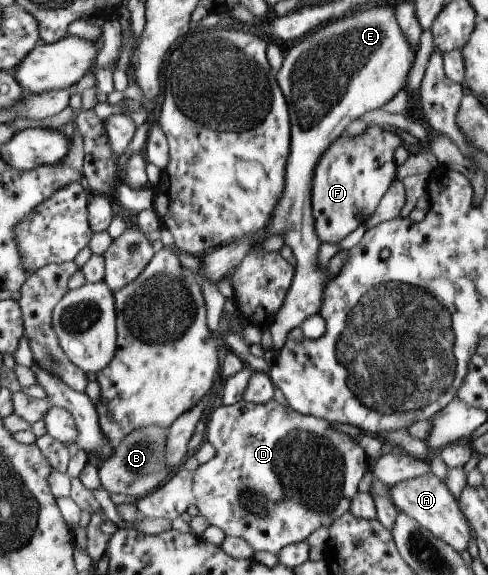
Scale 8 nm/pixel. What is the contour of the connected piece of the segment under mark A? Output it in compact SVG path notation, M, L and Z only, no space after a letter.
M437 471L425 474L425 476L419 476L419 478L399 482L399 484L390 487L388 497L399 511L414 518L421 526L430 530L439 540L449 544L451 548L455 548L459 553L467 550L467 546L471 542L470 524L467 523L465 515L459 508L457 499L447 488L447 485L437 478Z

